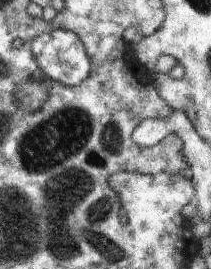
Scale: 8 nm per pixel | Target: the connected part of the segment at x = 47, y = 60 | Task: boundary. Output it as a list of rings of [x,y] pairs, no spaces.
[[[44,32],[32,41],[30,52],[50,82],[74,87],[90,75],[91,59],[74,32]]]

